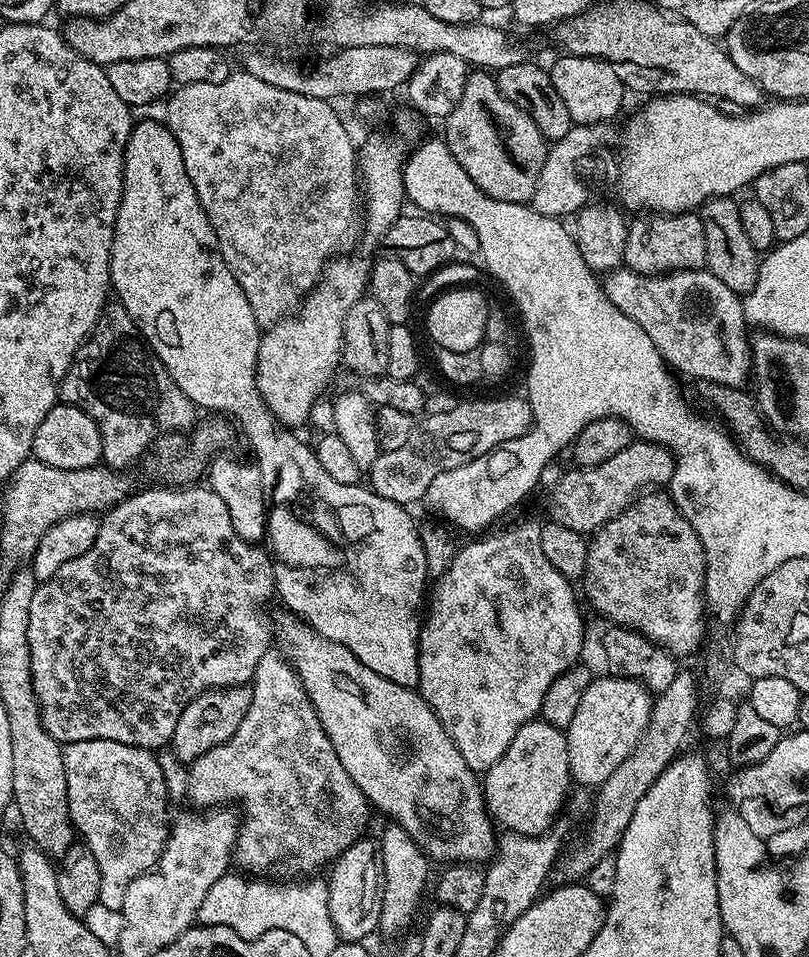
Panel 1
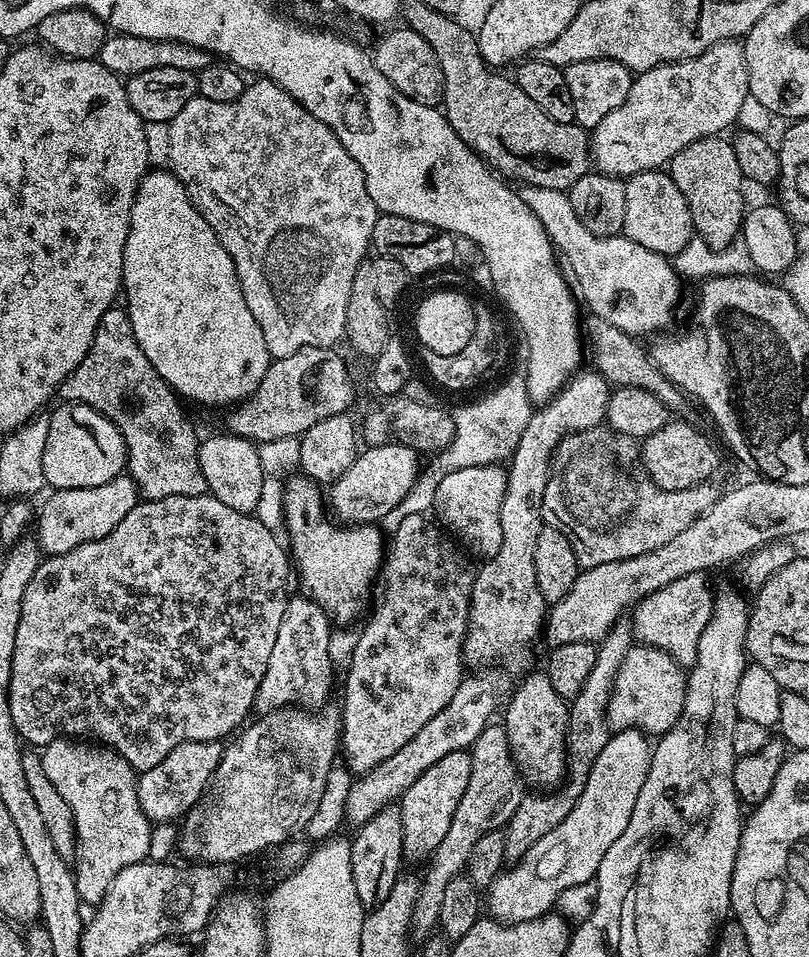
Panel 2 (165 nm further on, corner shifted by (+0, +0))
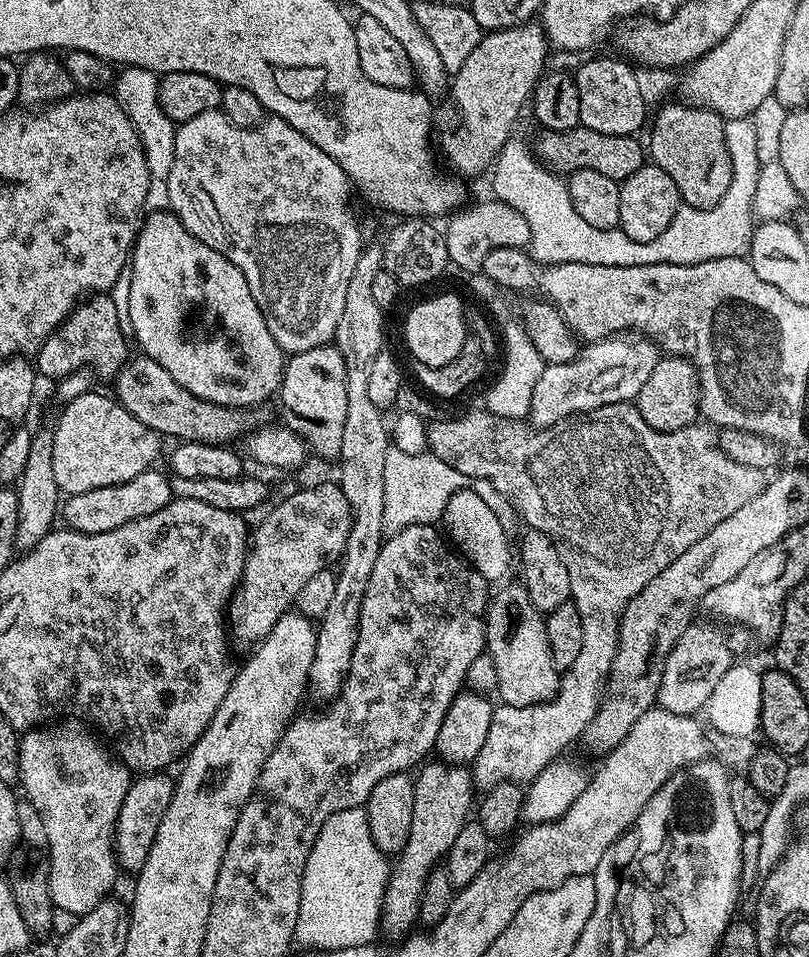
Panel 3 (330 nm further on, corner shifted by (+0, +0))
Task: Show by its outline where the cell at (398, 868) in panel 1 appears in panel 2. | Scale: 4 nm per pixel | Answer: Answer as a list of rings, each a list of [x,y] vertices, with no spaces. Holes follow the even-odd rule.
[[[471,751],[446,754],[446,758],[438,758],[430,770],[400,795],[398,807],[402,822],[403,859],[427,861],[432,851],[446,838],[446,830],[450,830],[450,821],[454,818],[454,810],[458,810],[458,802],[462,802],[462,794],[466,794],[466,785],[470,783]]]

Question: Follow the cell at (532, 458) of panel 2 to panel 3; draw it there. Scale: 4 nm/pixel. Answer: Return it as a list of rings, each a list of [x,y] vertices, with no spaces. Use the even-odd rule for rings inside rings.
[[[613,334],[607,340],[589,343],[587,346],[581,347],[570,362],[545,366],[541,378],[535,383],[527,419],[533,429],[539,430],[554,426],[559,420],[564,420],[568,416],[577,416],[580,412],[589,412],[607,404],[635,401],[638,390],[642,390],[646,378],[650,378],[650,374],[654,374],[654,366],[660,359],[662,356],[657,345],[643,334]]]

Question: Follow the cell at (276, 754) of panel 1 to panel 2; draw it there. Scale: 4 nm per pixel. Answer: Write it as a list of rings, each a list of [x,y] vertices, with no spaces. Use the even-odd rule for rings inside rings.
[[[303,594],[293,595],[289,599],[282,618],[282,626],[278,626],[278,638],[274,638],[274,651],[270,653],[266,674],[258,686],[254,705],[257,713],[275,712],[277,708],[289,706],[316,710],[329,701],[328,694],[332,690],[332,656],[328,651],[332,648],[332,631],[334,631],[333,625],[318,606],[318,602]]]

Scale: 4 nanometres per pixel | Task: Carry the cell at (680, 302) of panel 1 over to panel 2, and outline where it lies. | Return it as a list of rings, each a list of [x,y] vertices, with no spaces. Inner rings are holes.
[[[525,184],[519,189],[519,194],[522,202],[530,206],[538,222],[542,222],[548,240],[562,257],[566,268],[568,263],[567,271],[570,276],[572,271],[575,291],[591,315],[606,318],[610,326],[618,326],[618,330],[637,338],[645,338],[651,332],[663,333],[668,330],[663,328],[670,327],[676,316],[682,284],[682,278],[672,267],[669,257],[654,250],[646,250],[646,246],[630,242],[630,238],[623,234],[595,236],[586,230],[578,214],[574,214],[574,206],[570,206],[570,198],[565,190]]]

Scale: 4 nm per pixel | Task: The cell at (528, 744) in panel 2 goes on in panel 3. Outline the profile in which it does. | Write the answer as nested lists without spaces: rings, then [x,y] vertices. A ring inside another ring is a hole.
[[[516,582],[516,584],[508,584],[508,585],[507,584],[508,583],[505,583],[503,586],[500,586],[500,587],[505,586],[505,588],[500,588],[497,590],[497,592],[495,589],[494,595],[491,597],[490,603],[488,605],[488,610],[486,613],[486,627],[484,630],[484,639],[486,641],[486,652],[487,655],[489,654],[492,655],[492,668],[494,671],[496,671],[496,688],[498,691],[500,691],[499,699],[503,701],[503,703],[509,704],[510,706],[534,706],[535,704],[547,704],[549,700],[555,698],[557,690],[560,689],[561,673],[558,671],[558,669],[556,669],[556,667],[554,666],[554,662],[552,661],[552,655],[550,654],[550,642],[548,641],[548,635],[546,634],[546,626],[544,625],[545,617],[541,614],[541,612],[539,612],[539,610],[536,609],[536,607],[534,606],[534,602],[530,602],[530,594],[524,588],[523,583]]]

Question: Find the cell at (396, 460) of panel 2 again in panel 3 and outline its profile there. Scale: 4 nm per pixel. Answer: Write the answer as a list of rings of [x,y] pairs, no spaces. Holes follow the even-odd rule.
[[[332,482],[332,484],[316,484],[313,488],[304,488],[301,492],[296,492],[293,496],[288,496],[281,502],[277,508],[272,508],[268,512],[268,517],[261,522],[250,536],[250,543],[248,546],[248,556],[244,559],[244,573],[240,575],[238,587],[232,593],[232,599],[229,603],[226,613],[226,624],[230,629],[230,636],[233,641],[236,640],[240,644],[249,644],[255,646],[260,641],[266,638],[266,634],[270,634],[275,623],[278,622],[283,615],[287,614],[289,610],[296,603],[296,595],[302,590],[302,586],[306,586],[306,582],[310,582],[310,578],[314,578],[314,574],[325,571],[329,566],[335,565],[337,561],[343,557],[344,547],[346,546],[346,538],[350,534],[350,526],[352,525],[352,513],[348,510],[348,503],[346,502],[346,494],[342,494],[339,483]]]

